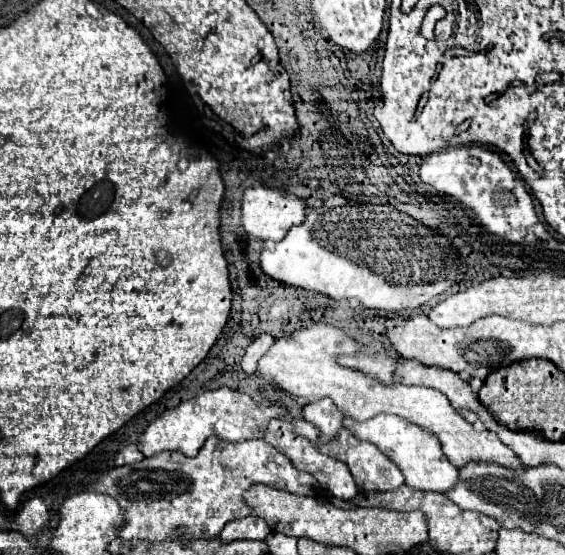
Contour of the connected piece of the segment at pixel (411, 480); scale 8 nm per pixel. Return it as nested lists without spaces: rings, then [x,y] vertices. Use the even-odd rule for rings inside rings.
[[[379,413],[367,421],[353,421],[351,417],[343,419],[343,425],[355,433],[355,437],[361,437],[363,441],[369,441],[379,447],[381,453],[385,453],[405,475],[405,485],[421,491],[439,491],[447,493],[447,489],[455,487],[457,467],[449,463],[449,459],[441,451],[441,443],[435,435],[431,435],[427,429],[419,429],[417,425],[411,425],[409,421],[403,421],[401,417]]]

